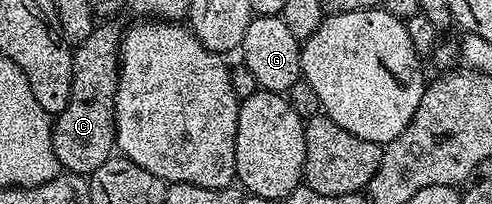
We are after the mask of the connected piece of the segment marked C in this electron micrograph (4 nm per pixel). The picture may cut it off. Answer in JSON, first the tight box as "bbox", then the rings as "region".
{"bbox":[53,25,122,177],"region":[[[97,25],[91,37],[76,44],[73,51],[71,97],[67,109],[55,116],[53,125],[55,157],[66,172],[88,177],[114,154],[117,134],[113,114],[121,37],[122,32],[116,31],[113,25]]]}

